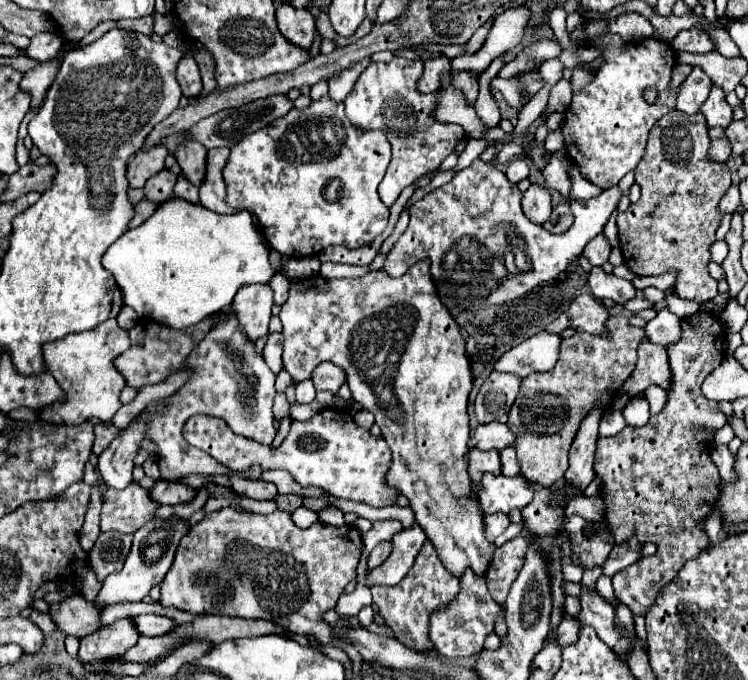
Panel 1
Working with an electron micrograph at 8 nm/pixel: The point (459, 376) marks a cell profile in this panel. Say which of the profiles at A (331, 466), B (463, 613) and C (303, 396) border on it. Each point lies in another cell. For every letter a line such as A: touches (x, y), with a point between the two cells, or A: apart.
A: touches (389, 465)
B: touches (473, 572)
C: touches (304, 380)

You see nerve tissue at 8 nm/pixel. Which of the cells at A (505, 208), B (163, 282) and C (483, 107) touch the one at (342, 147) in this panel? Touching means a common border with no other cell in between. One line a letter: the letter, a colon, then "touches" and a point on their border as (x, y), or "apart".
A: apart
B: touches (264, 237)
C: apart

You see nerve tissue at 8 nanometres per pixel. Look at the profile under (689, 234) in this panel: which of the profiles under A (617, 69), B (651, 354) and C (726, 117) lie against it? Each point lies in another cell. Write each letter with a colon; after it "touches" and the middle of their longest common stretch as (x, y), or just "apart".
A: touches (648, 135)
B: apart
C: touches (704, 118)

